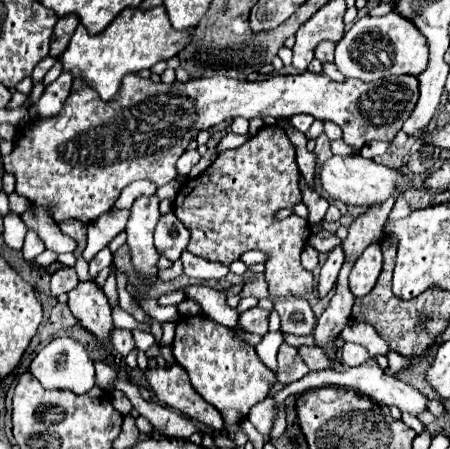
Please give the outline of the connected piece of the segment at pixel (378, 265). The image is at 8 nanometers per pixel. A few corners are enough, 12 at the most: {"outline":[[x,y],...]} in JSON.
{"outline":[[374,242],[350,272],[352,294],[366,296],[382,270],[382,250]]}

